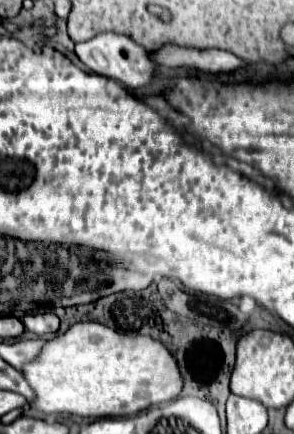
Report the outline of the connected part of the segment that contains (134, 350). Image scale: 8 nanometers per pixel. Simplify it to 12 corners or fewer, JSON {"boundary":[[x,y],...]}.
{"boundary":[[74,323],[24,377],[34,407],[126,417],[182,391],[154,337]]}

